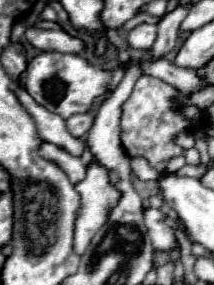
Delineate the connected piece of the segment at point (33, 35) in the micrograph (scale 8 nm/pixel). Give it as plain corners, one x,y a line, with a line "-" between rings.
28,28
24,32
24,38
28,44
32,44
38,50
56,50
56,52
76,52
84,54
86,44
84,40
70,36
64,30
40,30
40,28

